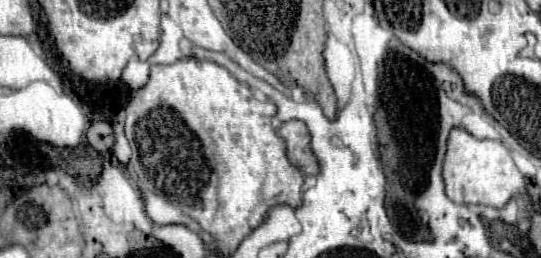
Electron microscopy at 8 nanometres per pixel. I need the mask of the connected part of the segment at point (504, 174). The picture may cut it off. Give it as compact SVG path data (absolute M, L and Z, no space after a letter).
M454 127L448 135L448 149L444 155L442 177L446 185L446 195L454 203L480 203L490 207L506 205L514 195L524 193L524 177L514 165L510 151L498 139L476 139L466 129Z

